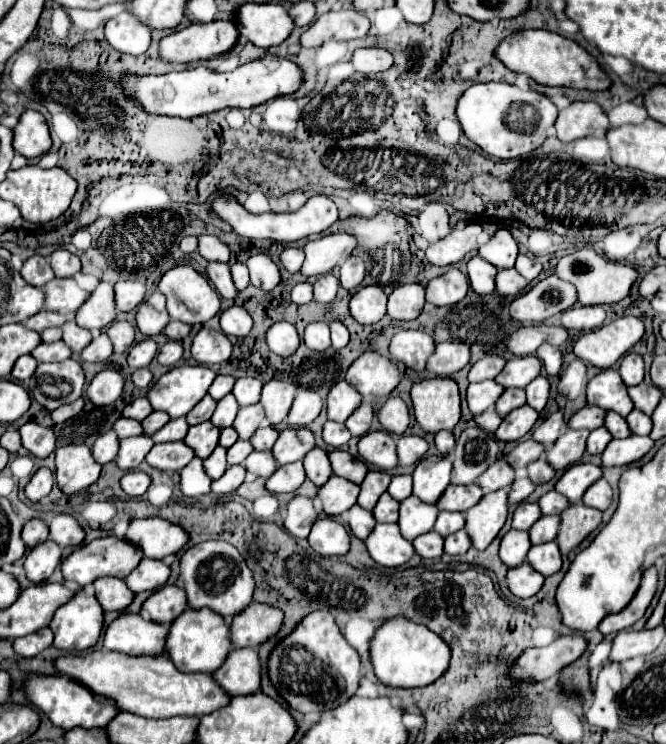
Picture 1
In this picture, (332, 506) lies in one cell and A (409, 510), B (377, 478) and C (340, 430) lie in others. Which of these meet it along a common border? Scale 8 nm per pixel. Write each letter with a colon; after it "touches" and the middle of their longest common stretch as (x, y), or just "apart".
A: apart
B: touches (358, 494)
C: apart

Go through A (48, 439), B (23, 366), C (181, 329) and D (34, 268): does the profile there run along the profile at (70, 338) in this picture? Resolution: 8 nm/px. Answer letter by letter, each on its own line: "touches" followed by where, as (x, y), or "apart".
A: apart
B: apart
C: apart
D: apart

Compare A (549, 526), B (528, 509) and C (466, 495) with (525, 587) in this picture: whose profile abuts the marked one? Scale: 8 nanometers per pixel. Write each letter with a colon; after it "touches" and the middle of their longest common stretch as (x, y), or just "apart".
A: apart
B: apart
C: apart

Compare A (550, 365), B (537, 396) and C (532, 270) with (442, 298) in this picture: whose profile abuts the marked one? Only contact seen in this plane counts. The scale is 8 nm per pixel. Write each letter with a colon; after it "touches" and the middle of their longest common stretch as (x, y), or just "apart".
A: apart
B: apart
C: apart

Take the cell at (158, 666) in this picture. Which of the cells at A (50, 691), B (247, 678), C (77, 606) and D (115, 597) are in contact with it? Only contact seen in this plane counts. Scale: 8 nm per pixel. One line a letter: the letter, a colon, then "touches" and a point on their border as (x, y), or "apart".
A: touches (91, 690)
B: touches (220, 685)
C: touches (78, 652)
D: apart

